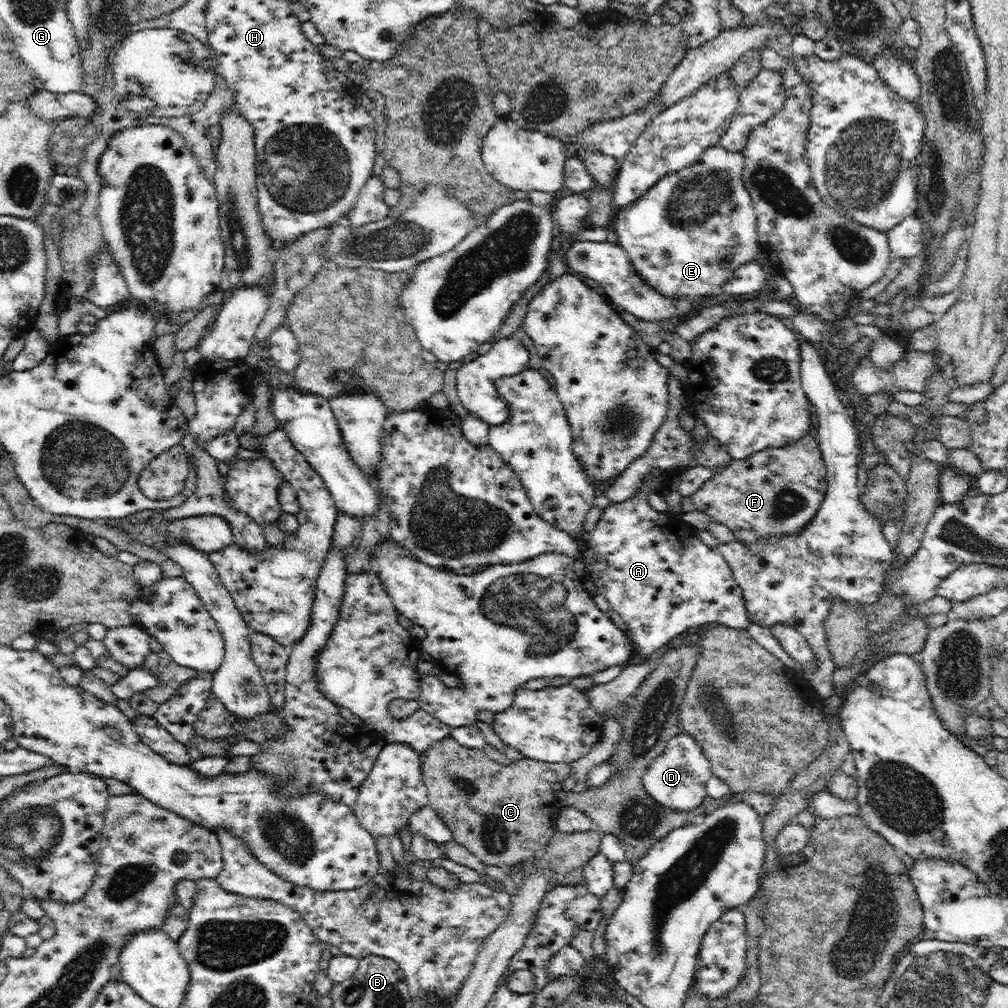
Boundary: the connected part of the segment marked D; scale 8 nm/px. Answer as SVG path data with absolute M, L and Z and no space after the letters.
M681 732L670 738L663 754L646 766L642 776L643 788L655 802L671 810L690 812L698 808L707 796L707 784L712 775L710 761L700 745L688 733Z

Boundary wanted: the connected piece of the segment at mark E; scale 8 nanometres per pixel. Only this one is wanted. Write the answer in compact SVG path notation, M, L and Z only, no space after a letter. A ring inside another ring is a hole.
M719 144L718 146L708 148L701 156L701 159L696 161L696 164L682 168L682 170L678 170L674 174L666 174L664 178L660 178L652 188L648 189L646 194L634 200L634 203L622 206L619 212L614 214L612 228L617 234L618 244L627 252L633 268L636 269L640 278L647 282L648 286L655 288L660 294L670 299L690 299L690 301L696 301L697 299L702 299L702 296L714 296L714 294L720 293L722 284L732 276L733 272L736 272L739 266L752 261L760 252L757 214L751 196L742 180L744 167L745 162L741 152L732 152Z

